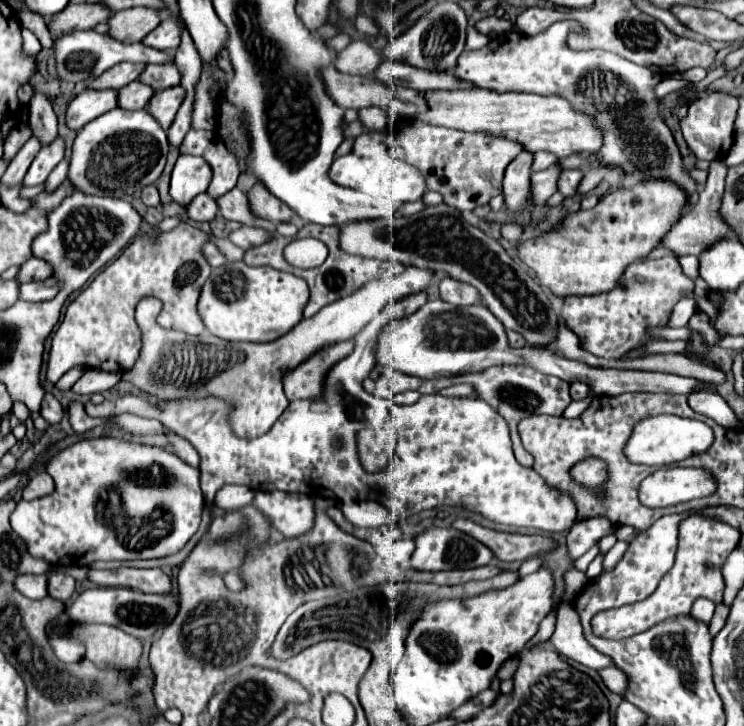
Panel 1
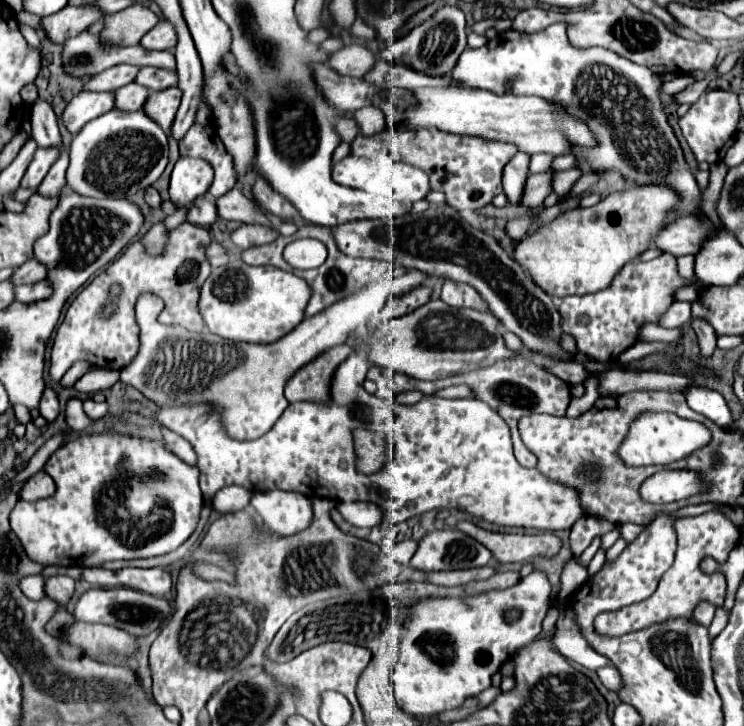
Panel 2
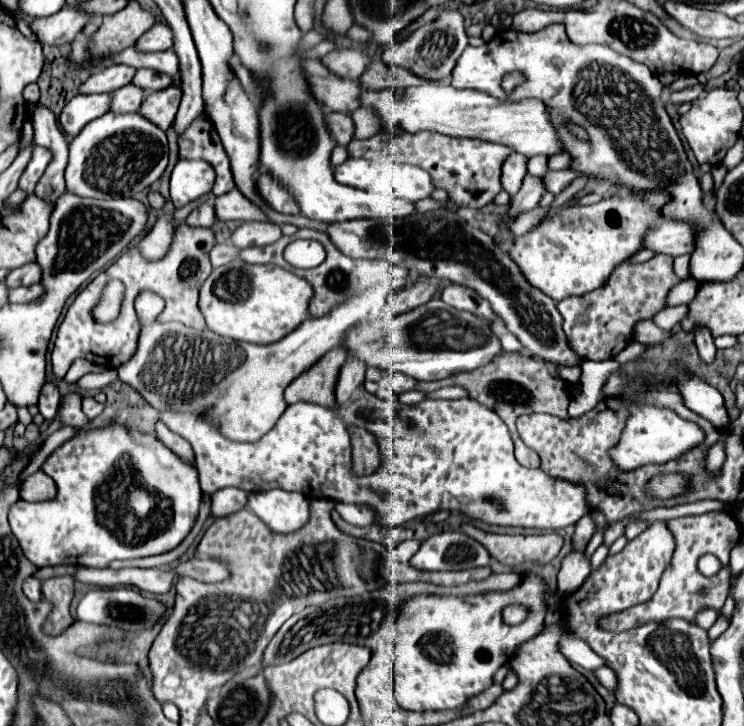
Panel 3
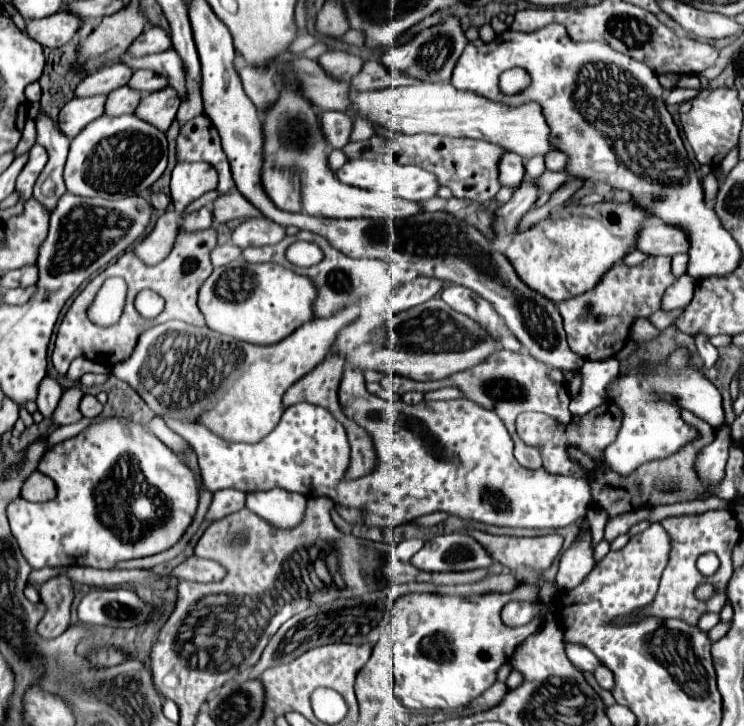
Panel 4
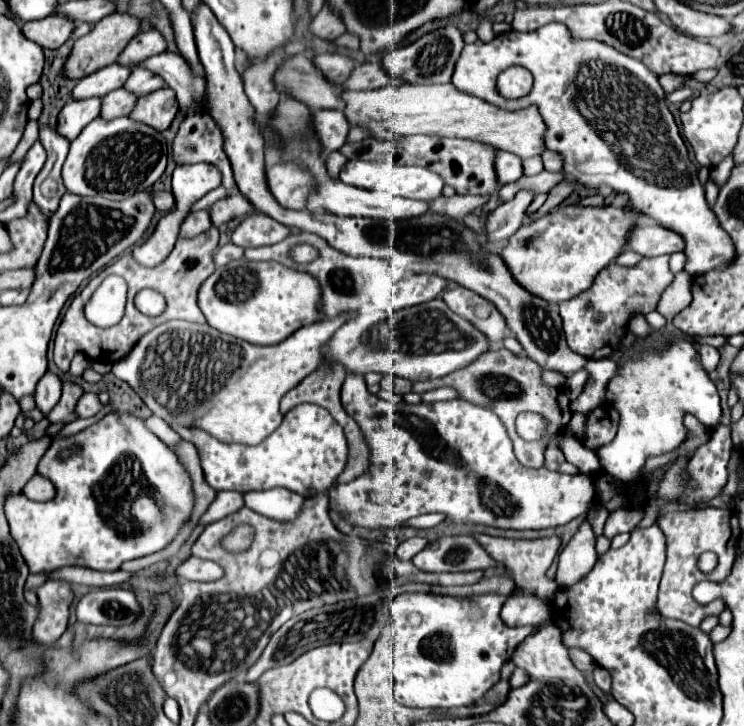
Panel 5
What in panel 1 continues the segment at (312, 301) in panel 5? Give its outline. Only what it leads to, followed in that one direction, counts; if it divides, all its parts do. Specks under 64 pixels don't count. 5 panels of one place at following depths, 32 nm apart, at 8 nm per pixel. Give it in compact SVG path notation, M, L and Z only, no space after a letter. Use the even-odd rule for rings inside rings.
M226 262L224 266L214 268L206 280L198 300L198 314L208 332L222 340L272 342L302 320L306 300L308 286L294 274L268 266L254 268L244 262Z

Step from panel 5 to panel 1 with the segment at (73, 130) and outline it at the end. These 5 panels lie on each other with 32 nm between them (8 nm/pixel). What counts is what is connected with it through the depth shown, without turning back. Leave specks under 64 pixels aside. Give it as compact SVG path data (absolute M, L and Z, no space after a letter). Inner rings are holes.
M88 88L70 102L70 106L66 110L66 122L72 130L80 130L90 120L98 118L100 114L104 114L116 106L118 106L118 90Z

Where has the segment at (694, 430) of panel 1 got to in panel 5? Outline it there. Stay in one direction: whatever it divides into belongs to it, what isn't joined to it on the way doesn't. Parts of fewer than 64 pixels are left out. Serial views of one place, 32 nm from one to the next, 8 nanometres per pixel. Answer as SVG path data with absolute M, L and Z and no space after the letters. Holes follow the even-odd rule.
M672 340L666 352L658 356L640 354L636 360L618 368L616 376L606 386L606 398L608 404L620 410L620 428L616 438L598 452L604 472L620 480L634 480L650 456L676 450L688 438L688 430L682 422L684 412L692 412L710 428L720 424L722 408L718 390L694 358L696 348L690 342Z

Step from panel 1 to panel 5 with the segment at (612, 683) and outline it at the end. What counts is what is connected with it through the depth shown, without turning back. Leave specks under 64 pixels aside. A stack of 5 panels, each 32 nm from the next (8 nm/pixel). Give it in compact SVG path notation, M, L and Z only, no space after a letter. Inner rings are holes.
M596 666L596 670L594 670L594 682L598 684L598 688L600 688L600 690L610 692L610 686L612 686L612 676L610 676L610 672L608 672L606 668Z

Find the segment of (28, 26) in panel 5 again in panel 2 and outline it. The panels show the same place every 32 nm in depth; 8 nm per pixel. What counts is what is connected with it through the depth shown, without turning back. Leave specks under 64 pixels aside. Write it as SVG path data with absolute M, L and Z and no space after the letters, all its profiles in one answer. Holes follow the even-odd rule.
M66 6L60 12L42 18L42 28L50 42L60 44L68 36L76 36L78 32L88 30L88 26L104 16L106 14L100 12L100 8L96 6Z

